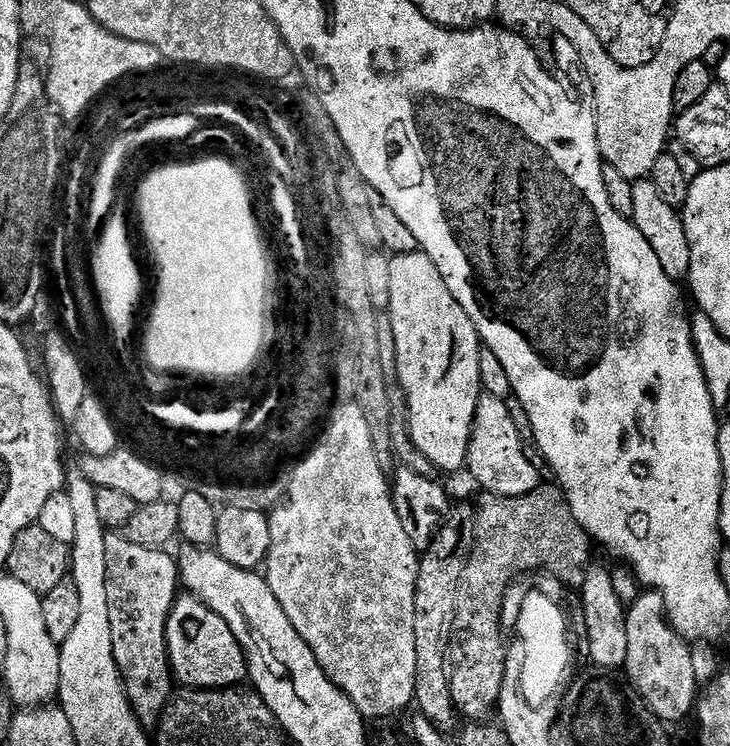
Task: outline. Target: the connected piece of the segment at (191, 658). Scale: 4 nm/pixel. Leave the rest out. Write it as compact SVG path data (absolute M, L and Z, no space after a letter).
M177 595L166 626L166 642L173 677L181 685L190 688L229 688L239 685L247 677L248 659L244 657L244 648L234 638L224 619L199 596Z

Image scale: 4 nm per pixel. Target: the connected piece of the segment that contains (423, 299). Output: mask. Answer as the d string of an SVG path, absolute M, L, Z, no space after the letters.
M423 250L404 252L388 260L390 298L386 311L394 330L396 362L394 375L400 380L407 400L407 435L410 443L429 460L433 469L456 472L468 463L468 443L472 437L472 423L480 401L480 349L482 341L474 322L450 294L442 274Z

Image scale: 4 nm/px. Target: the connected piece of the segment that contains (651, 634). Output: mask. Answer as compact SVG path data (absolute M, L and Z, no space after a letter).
M644 590L633 604L627 605L626 642L628 649L623 667L652 713L665 722L691 717L698 699L698 683L694 676L690 644L668 621L668 611L664 609L664 598L659 591Z

